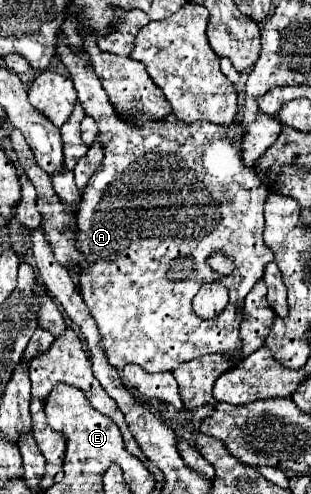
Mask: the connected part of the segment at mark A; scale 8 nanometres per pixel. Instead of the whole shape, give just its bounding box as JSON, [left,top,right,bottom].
[57,31,273,373]

